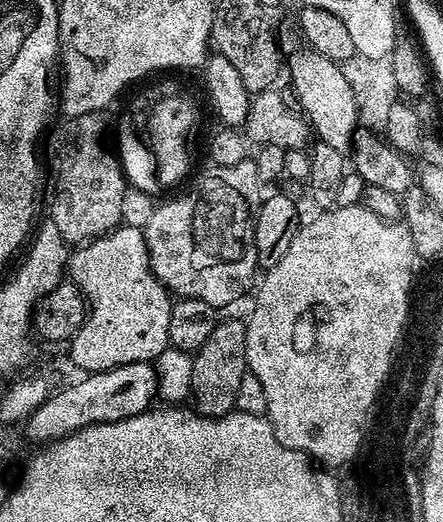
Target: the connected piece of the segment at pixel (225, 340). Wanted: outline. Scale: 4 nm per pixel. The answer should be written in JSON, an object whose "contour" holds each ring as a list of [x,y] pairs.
{"contour":[[[241,320],[217,323],[205,344],[194,352],[191,399],[195,411],[211,418],[224,416],[235,409],[239,385],[248,373],[246,358],[246,324]]]}

